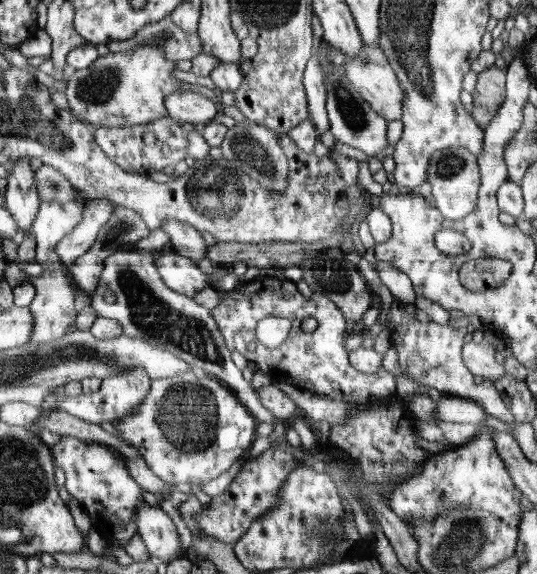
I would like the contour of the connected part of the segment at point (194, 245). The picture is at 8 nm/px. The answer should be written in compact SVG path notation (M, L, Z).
M168 219L162 224L160 230L170 236L170 243L174 246L175 253L192 259L197 266L202 259L206 258L208 246L203 235L194 227L190 227L190 224Z

